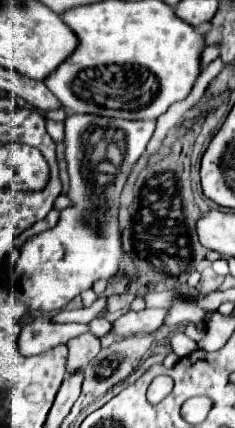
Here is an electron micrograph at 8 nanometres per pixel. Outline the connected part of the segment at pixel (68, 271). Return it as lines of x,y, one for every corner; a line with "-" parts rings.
70,113
64,121
64,157
70,175
70,207
60,211
56,227
30,237
18,259
18,283
28,311
60,311
76,295
92,289
98,279
122,273
136,279
136,263
122,247
118,209
126,179
142,157
154,121
108,119
98,115

